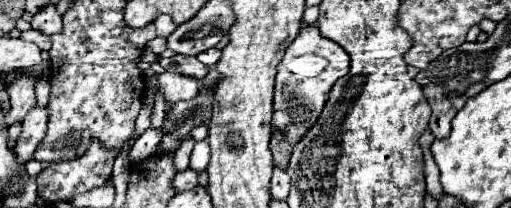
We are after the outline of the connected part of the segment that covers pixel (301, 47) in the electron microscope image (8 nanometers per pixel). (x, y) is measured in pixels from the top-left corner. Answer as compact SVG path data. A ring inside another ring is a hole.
M302 26L298 38L284 50L284 58L278 64L276 88L274 88L274 116L272 126L280 130L290 144L314 124L314 118L326 104L330 86L348 74L348 54L336 42L326 40L316 26Z

